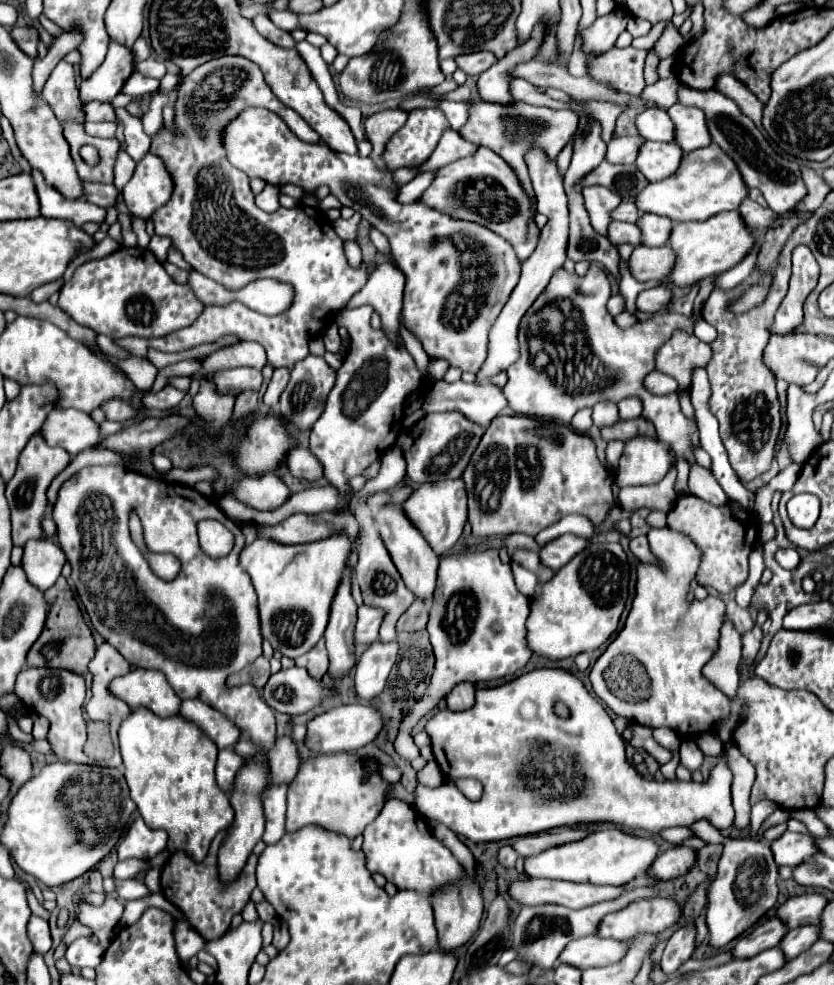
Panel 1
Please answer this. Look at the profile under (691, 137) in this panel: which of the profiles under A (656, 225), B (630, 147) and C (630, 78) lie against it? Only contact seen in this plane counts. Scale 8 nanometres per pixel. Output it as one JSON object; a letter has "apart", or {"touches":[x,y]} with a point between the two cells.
{"A":"apart","B":"apart","C":"apart"}

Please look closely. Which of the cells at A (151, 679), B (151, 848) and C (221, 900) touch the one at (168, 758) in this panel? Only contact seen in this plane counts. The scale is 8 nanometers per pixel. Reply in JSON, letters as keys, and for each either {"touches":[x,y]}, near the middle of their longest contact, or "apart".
{"A":{"touches":[153,712]},"B":{"touches":[155,829]},"C":{"touches":[207,852]}}

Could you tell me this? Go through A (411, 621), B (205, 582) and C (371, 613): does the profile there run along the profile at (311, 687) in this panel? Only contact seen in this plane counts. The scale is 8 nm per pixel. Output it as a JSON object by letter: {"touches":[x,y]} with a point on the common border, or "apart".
{"A":"apart","B":{"touches":[266,703]},"C":"apart"}

